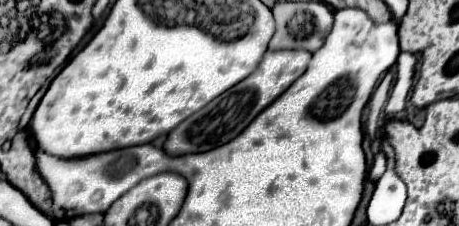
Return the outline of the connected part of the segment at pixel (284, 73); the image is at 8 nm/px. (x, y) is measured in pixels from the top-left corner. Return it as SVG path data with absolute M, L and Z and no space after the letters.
M266 51L262 63L250 77L240 81L240 85L234 85L230 91L224 91L212 103L202 107L198 113L182 121L168 135L164 143L164 151L170 157L180 157L190 153L206 153L210 149L226 145L228 141L238 137L256 119L256 115L262 109L274 103L306 71L310 59L312 59L312 53L308 51Z

